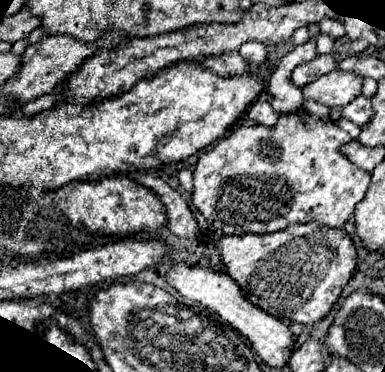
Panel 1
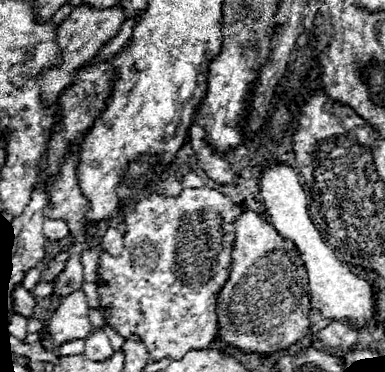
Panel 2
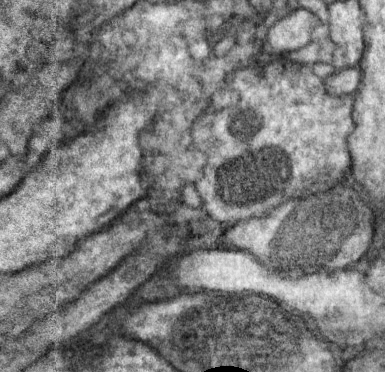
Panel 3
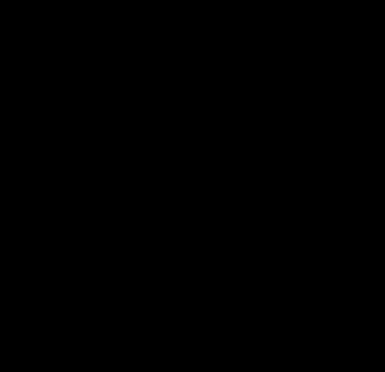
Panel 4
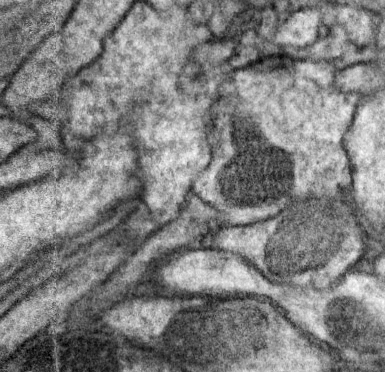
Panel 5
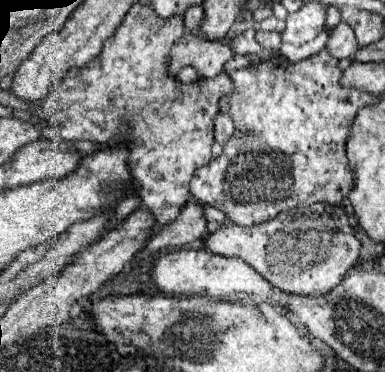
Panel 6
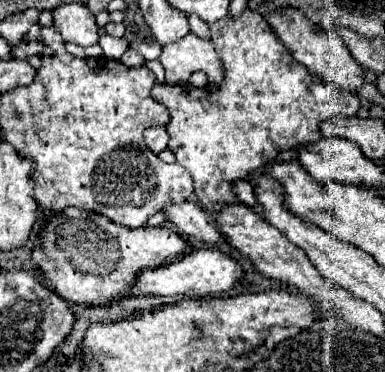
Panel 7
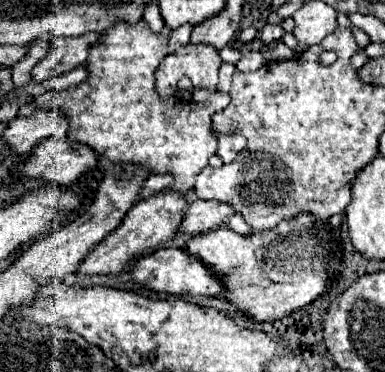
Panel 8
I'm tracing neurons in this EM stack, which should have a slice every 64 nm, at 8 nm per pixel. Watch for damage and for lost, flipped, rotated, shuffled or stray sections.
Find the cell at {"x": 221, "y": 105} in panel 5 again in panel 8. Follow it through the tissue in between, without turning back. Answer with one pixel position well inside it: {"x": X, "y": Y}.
{"x": 229, "y": 147}

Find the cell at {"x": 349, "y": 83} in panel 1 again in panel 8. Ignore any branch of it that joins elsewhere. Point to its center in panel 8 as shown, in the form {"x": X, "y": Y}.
{"x": 317, "y": 19}

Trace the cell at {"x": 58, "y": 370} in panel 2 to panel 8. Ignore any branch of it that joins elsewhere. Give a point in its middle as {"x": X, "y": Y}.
{"x": 377, "y": 32}

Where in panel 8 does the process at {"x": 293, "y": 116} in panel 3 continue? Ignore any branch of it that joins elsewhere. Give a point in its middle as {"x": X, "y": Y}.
{"x": 327, "y": 124}

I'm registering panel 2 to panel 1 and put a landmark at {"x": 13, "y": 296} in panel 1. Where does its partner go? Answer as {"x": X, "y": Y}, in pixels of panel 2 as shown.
{"x": 327, "y": 25}

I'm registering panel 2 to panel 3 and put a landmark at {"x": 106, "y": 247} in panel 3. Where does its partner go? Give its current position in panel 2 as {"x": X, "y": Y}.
{"x": 226, "y": 86}

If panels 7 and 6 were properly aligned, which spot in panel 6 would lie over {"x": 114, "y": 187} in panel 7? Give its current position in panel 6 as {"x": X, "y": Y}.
{"x": 270, "y": 187}

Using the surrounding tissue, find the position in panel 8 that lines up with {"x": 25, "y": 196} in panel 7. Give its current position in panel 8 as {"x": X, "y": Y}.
{"x": 359, "y": 196}

